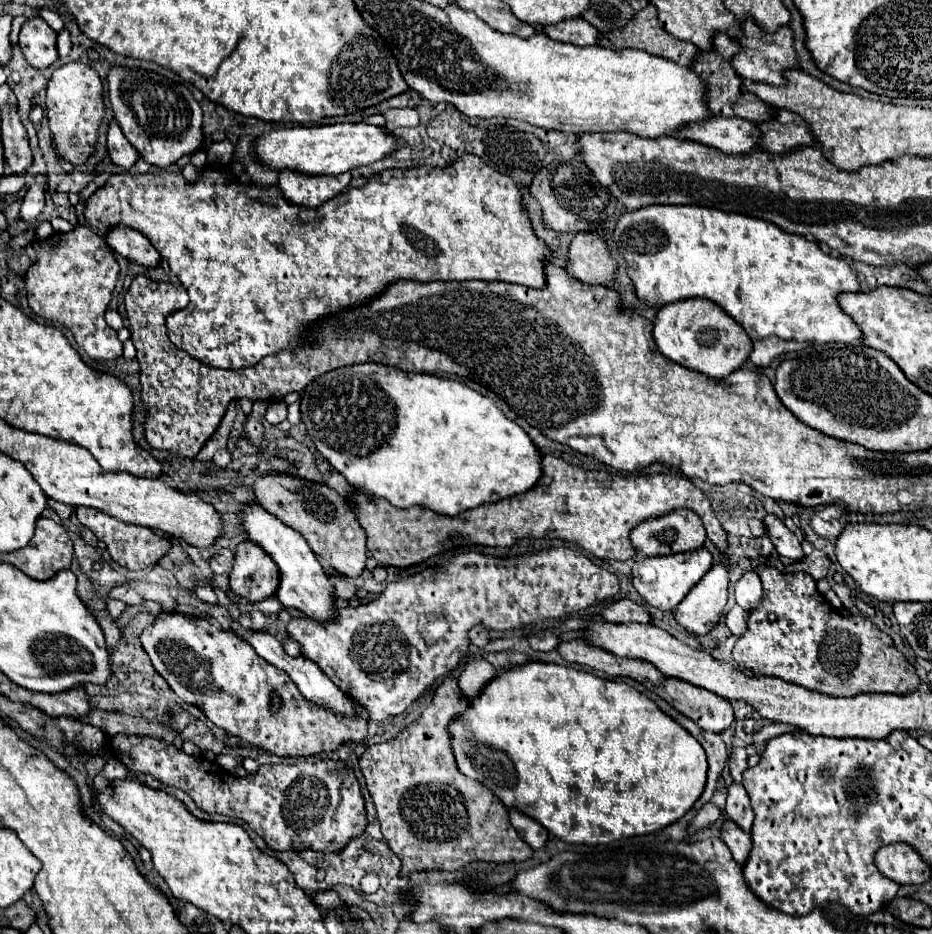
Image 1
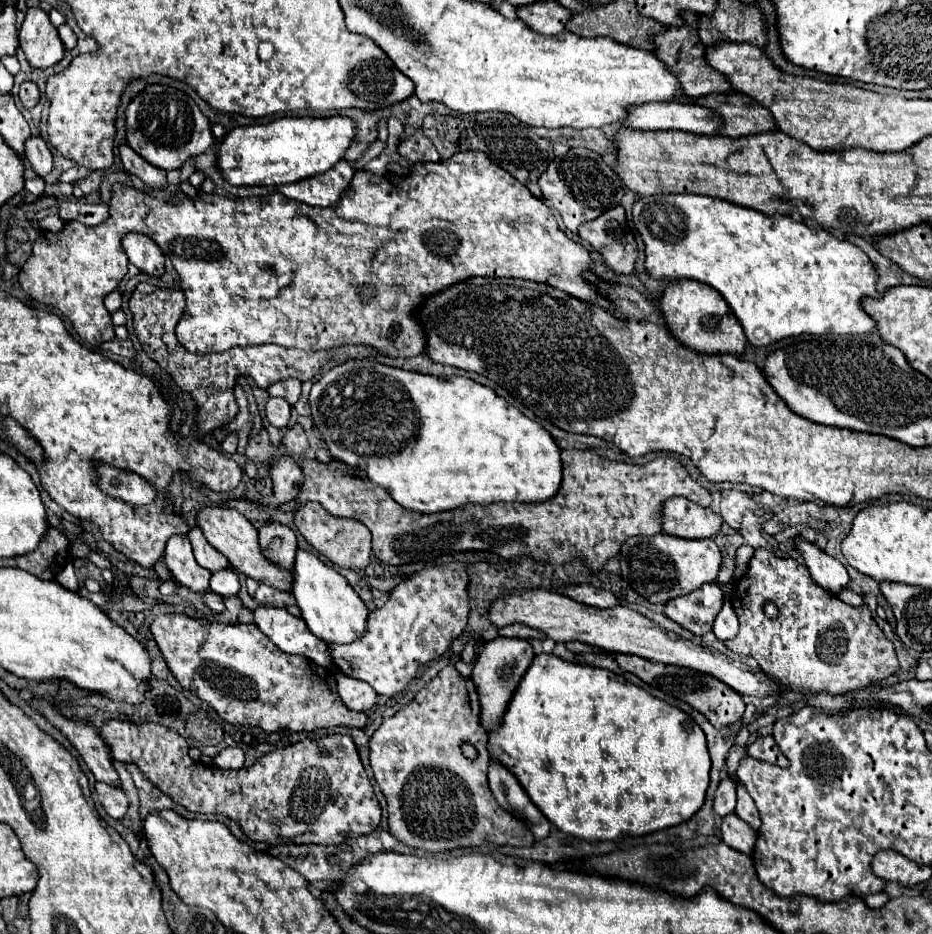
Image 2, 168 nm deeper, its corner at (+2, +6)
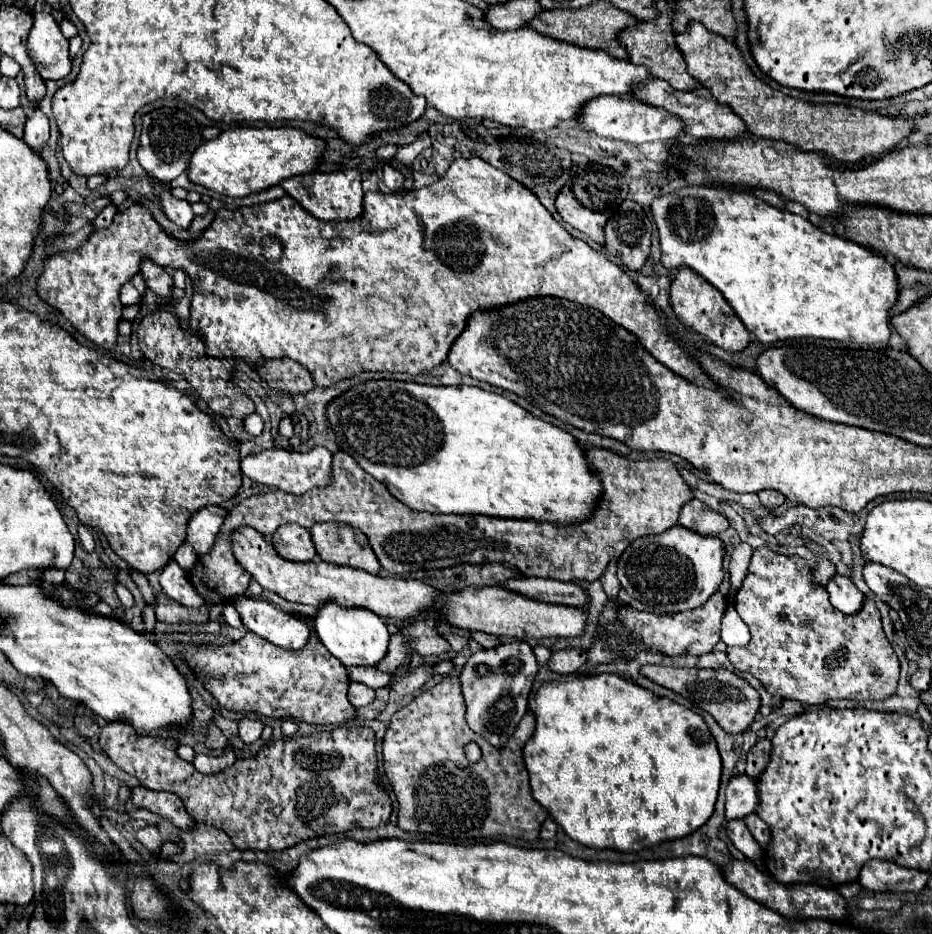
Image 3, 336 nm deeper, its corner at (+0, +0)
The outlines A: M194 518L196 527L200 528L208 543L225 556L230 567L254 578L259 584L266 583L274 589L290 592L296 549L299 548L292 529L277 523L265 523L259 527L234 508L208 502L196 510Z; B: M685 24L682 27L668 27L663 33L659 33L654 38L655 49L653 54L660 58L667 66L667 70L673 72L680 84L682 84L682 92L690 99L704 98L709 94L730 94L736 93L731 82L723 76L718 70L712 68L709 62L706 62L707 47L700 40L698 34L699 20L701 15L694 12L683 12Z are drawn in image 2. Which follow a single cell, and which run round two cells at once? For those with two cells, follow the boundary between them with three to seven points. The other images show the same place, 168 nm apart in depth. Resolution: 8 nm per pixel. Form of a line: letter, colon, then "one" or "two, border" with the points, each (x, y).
A: two, border (258, 526), (258, 545), (261, 553), (274, 565), (282, 569), (291, 570)
B: one

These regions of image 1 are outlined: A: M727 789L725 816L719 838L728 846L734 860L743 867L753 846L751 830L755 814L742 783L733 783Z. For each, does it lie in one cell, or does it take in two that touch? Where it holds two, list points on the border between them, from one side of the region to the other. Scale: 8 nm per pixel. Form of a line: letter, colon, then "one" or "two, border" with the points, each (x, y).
A: two, border (725, 816), (728, 816), (750, 833)

